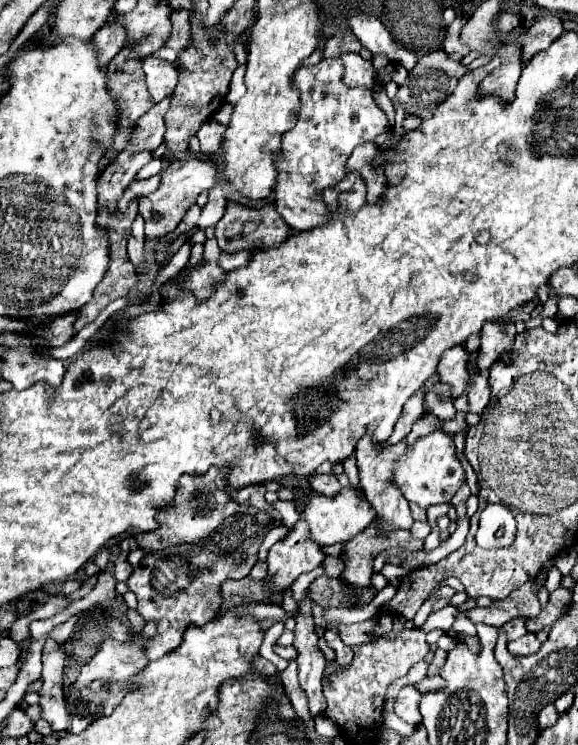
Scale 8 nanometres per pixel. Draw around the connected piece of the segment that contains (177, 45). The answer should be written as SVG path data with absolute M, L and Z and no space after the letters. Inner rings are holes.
M183 8L175 10L171 38L163 44L161 50L155 52L157 58L167 60L167 62L175 62L177 56L189 48L189 44L191 44L191 20L189 18L191 18L189 10L183 10Z

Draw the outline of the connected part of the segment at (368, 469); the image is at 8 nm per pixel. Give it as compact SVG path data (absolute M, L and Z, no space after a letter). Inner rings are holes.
M367 428L367 434L363 436L363 440L359 440L357 450L355 450L355 458L357 458L357 468L359 468L359 480L361 480L361 488L367 496L367 500L371 502L371 506L377 510L377 518L381 520L381 526L385 530L395 530L395 528L411 528L413 518L411 518L411 510L409 510L409 502L407 498L401 494L399 486L391 480L393 476L393 468L397 464L397 460L405 454L407 444L405 440L393 444L393 446L385 446L385 444L377 444L373 442L373 428Z

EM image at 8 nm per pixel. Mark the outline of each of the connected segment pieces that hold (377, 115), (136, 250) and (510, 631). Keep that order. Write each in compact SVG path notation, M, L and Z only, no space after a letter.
M327 58L315 66L301 66L297 72L297 82L301 82L301 112L297 124L287 130L281 140L275 202L283 220L299 232L321 226L329 220L331 210L323 202L321 192L335 188L347 176L345 164L351 152L359 144L371 142L381 132L391 130L385 112L373 98L373 90L365 86L349 88L341 78L343 64L339 58Z
M137 216L135 224L131 226L131 242L129 242L129 256L135 268L145 262L145 232L143 232L143 218Z
M515 618L515 620L509 620L509 624L505 624L505 632L507 632L507 638L509 642L515 640L515 638L521 638L523 634L527 634L527 620L529 618Z

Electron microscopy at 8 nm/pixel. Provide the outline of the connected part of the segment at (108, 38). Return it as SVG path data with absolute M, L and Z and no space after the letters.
M111 22L95 32L93 42L99 48L99 64L107 66L109 60L127 44L127 30L123 26L117 26L117 22Z

